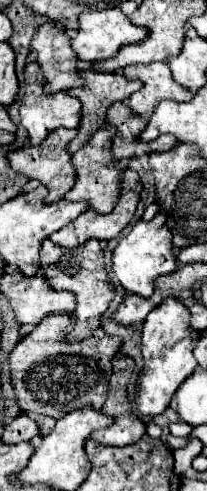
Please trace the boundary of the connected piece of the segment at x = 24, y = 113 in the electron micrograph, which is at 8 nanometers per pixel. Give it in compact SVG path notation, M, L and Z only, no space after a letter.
M26 82L26 94L20 104L20 124L28 130L28 142L30 146L38 146L52 130L64 126L64 128L76 128L80 120L80 100L68 96L66 92L56 92L46 96L42 92L42 84L38 86L36 82Z

